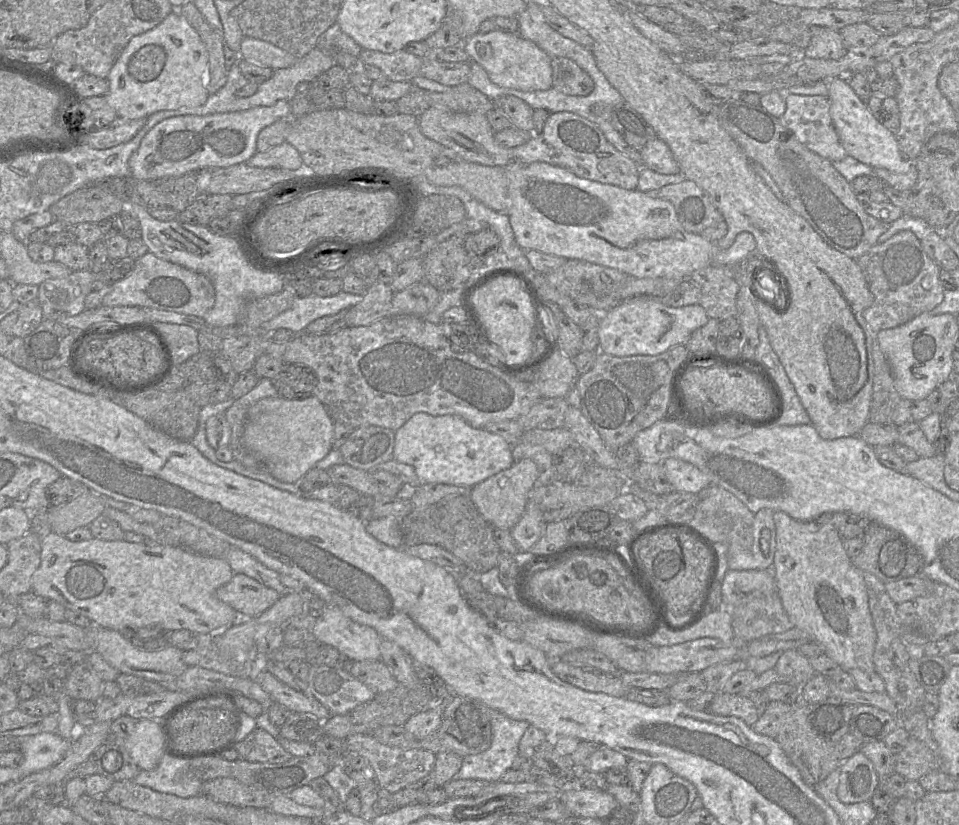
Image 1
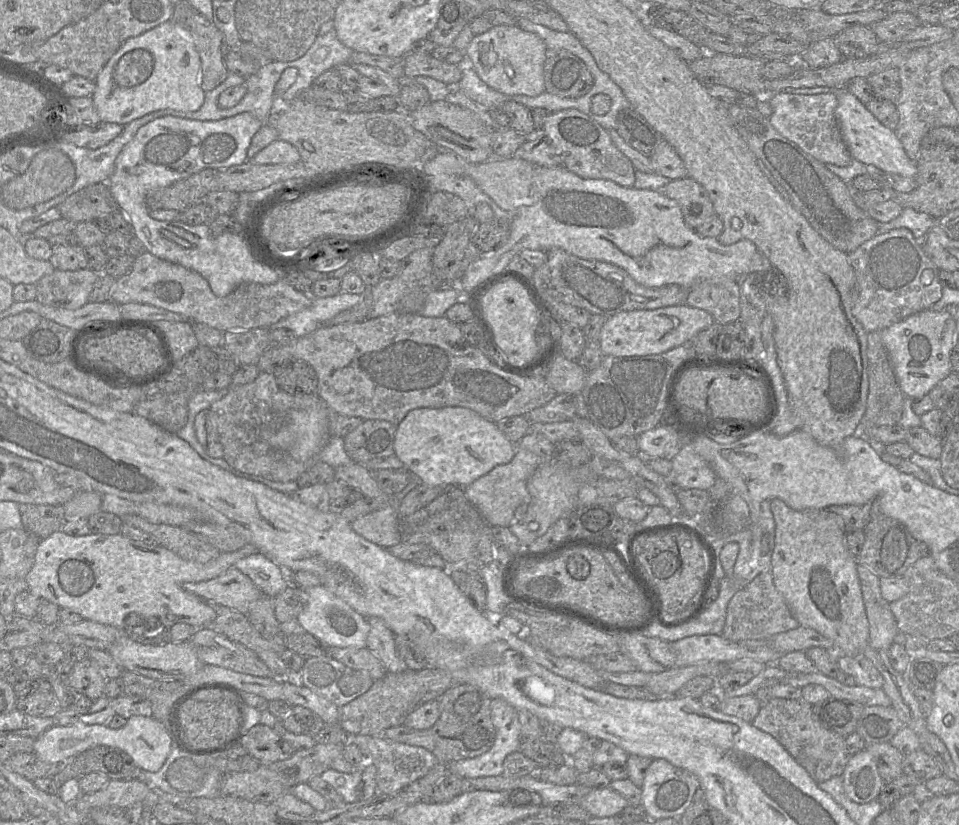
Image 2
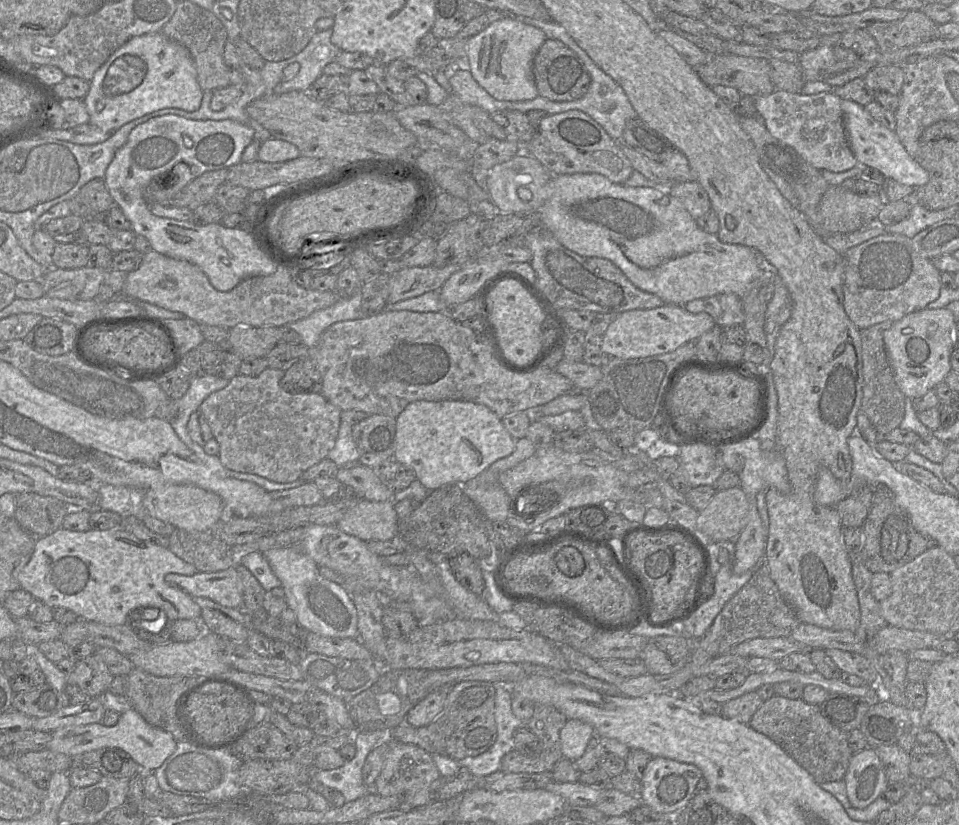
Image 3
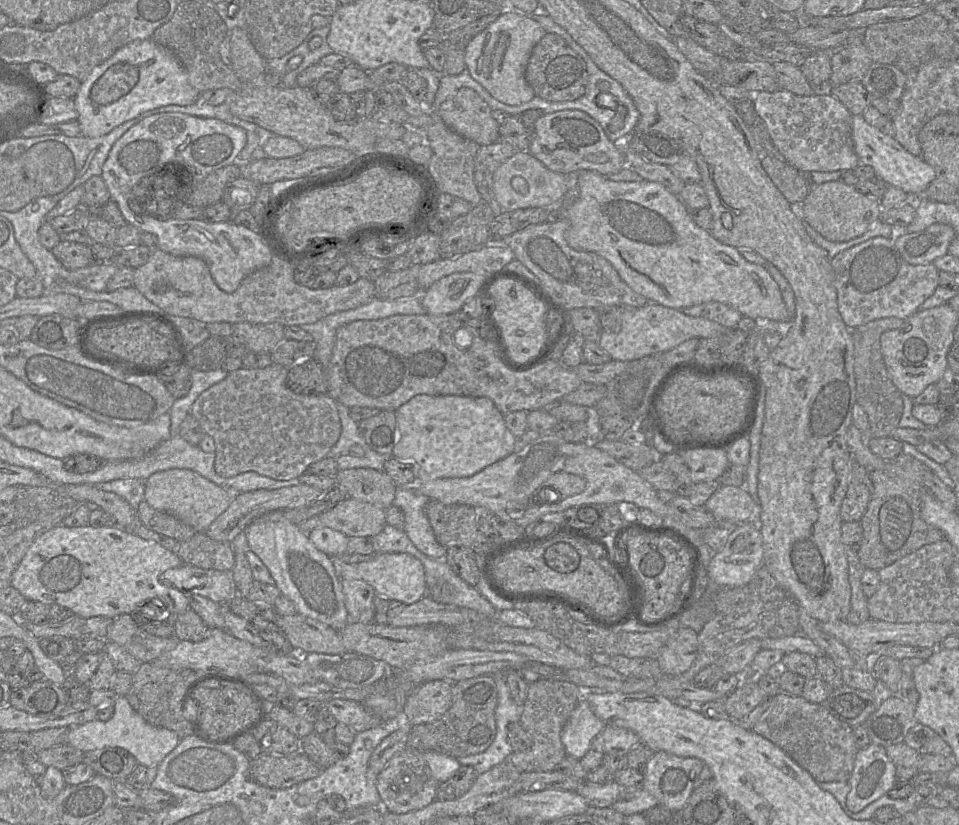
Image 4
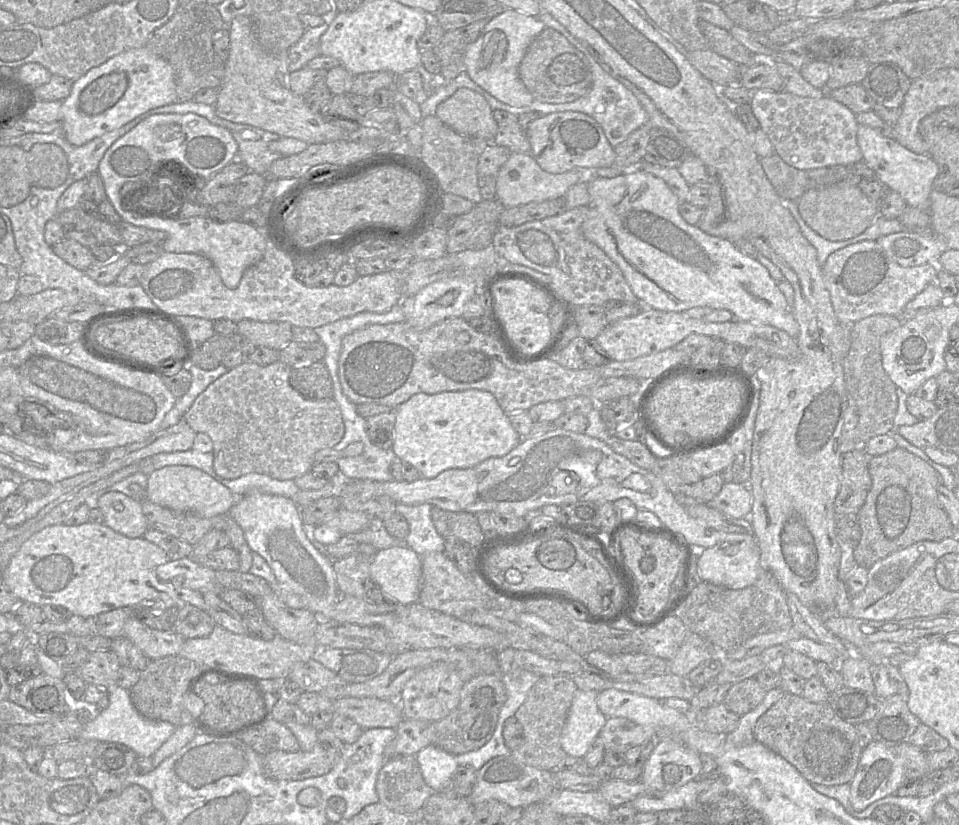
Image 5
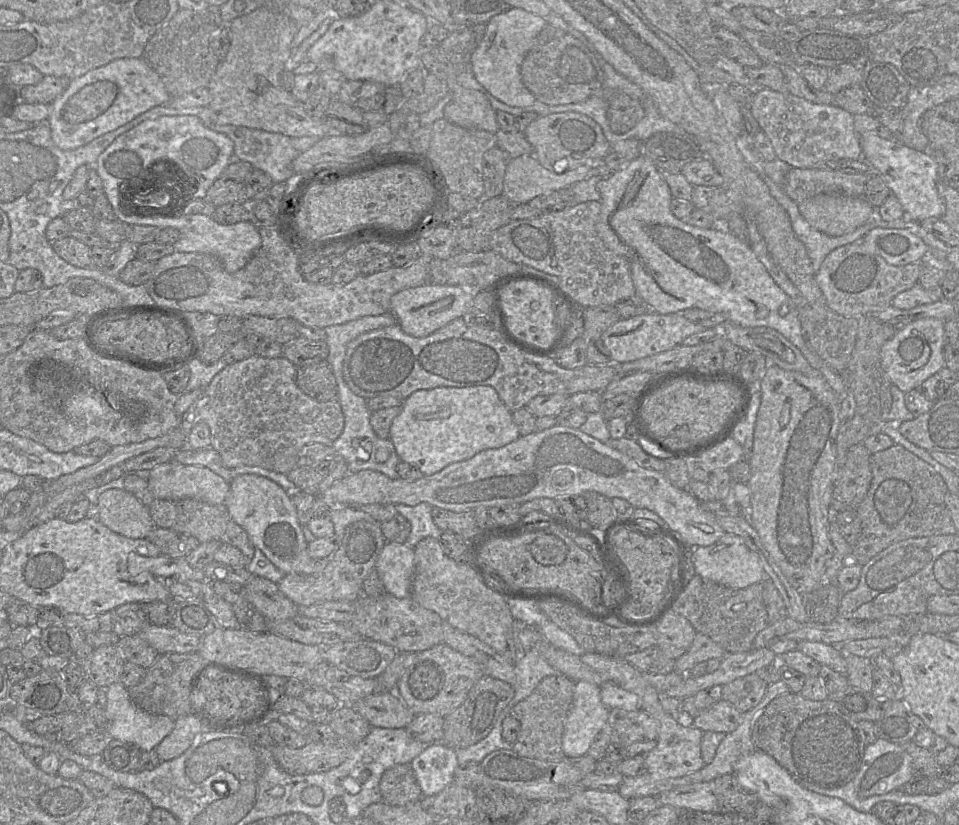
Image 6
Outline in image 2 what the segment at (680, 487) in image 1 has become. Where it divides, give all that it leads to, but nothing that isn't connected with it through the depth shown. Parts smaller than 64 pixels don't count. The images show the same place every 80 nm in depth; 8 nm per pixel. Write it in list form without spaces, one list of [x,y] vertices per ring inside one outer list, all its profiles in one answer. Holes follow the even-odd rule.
[[[685,444],[671,459],[678,484],[682,489],[710,489],[717,475],[710,464]]]

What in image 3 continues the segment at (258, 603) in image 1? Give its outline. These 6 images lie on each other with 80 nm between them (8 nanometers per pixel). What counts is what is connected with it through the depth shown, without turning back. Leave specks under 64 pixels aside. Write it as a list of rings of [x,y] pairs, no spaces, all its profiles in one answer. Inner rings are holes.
[[[235,566],[217,572],[199,572],[186,576],[167,574],[165,582],[190,596],[208,598],[222,606],[241,609],[243,585]]]

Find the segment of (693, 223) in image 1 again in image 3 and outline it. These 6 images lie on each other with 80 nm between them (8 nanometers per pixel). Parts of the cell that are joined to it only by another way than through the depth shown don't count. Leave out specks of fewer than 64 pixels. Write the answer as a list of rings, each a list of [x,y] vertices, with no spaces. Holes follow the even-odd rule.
[[[697,181],[673,182],[665,189],[671,196],[676,197],[683,203],[695,220],[711,209],[708,194]]]

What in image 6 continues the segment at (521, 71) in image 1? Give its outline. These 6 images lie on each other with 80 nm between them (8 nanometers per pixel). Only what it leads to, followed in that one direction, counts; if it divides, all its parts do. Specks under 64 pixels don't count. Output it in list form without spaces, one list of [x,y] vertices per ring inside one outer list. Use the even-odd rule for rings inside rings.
[[[515,7],[493,16],[486,24],[485,34],[471,56],[471,70],[475,79],[499,101],[512,107],[531,106],[536,101],[534,95],[522,82],[520,68],[525,55],[531,49],[536,37],[546,25],[545,18]]]

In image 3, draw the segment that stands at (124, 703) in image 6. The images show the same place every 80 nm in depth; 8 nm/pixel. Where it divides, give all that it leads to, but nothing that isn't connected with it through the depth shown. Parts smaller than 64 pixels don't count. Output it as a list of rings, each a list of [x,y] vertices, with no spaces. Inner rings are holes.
[[[133,708],[119,715],[116,725],[108,727],[101,723],[80,726],[66,726],[52,732],[48,750],[70,757],[101,748],[119,748],[130,755],[140,766],[151,771],[159,768],[177,747],[177,741],[169,732],[151,726]]]

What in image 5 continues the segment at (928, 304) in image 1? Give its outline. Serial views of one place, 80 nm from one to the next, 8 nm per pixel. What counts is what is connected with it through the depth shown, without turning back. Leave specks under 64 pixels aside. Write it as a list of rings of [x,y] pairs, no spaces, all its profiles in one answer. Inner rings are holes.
[[[864,240],[830,254],[822,266],[825,286],[830,293],[835,315],[840,322],[850,324],[872,316],[890,315],[901,317],[907,304],[929,284],[937,281],[939,267],[936,263],[925,263],[918,266],[904,267],[892,260],[876,240]]]

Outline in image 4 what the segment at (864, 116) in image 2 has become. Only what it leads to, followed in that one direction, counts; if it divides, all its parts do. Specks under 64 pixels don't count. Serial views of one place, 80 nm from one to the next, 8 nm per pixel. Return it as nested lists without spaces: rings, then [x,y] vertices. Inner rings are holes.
[[[862,114],[852,117],[852,140],[861,164],[871,166],[880,181],[887,186],[901,188],[910,197],[923,196],[928,185],[935,178],[935,170],[921,156],[911,154],[894,137],[868,124]]]

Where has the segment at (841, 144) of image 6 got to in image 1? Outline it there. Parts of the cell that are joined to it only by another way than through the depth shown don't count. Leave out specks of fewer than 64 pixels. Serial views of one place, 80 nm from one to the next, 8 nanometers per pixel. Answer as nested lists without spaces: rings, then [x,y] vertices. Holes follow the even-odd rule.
[[[785,94],[786,110],[779,117],[781,124],[789,129],[797,140],[810,151],[831,161],[839,161],[847,156],[830,115],[828,96]]]

